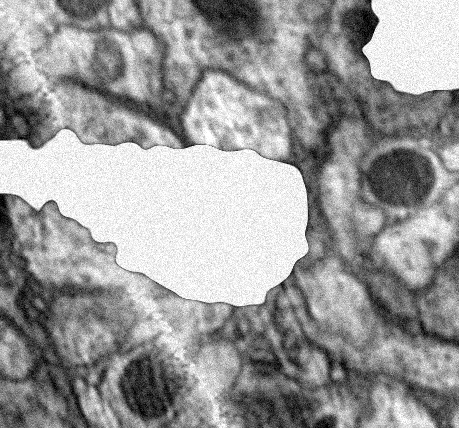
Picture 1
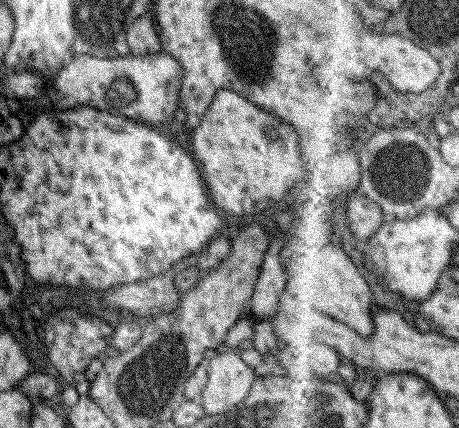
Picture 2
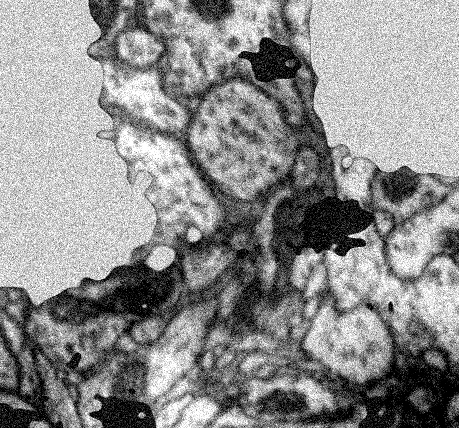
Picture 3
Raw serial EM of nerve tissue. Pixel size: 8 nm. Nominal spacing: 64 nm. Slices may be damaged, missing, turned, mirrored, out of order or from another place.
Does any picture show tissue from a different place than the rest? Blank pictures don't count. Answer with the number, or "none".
none

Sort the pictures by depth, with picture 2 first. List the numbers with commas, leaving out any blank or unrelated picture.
2, 1, 3

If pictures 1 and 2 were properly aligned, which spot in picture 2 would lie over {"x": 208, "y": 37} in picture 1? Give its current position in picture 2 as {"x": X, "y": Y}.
{"x": 222, "y": 57}

